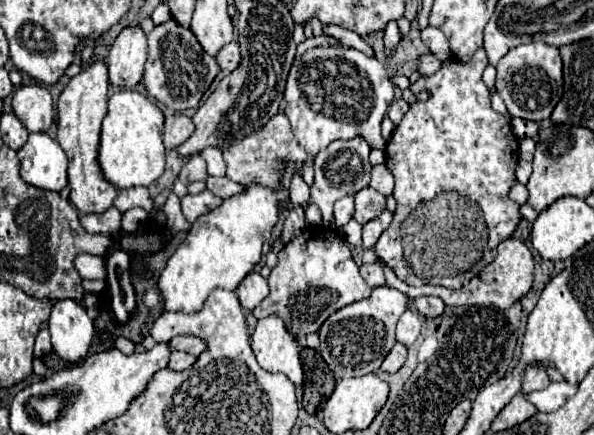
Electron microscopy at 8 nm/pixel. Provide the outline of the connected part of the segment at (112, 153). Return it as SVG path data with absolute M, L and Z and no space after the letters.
M122 89L108 99L108 113L98 145L98 165L108 183L120 191L136 185L148 187L164 173L166 149L162 145L162 123L162 111L138 91Z

